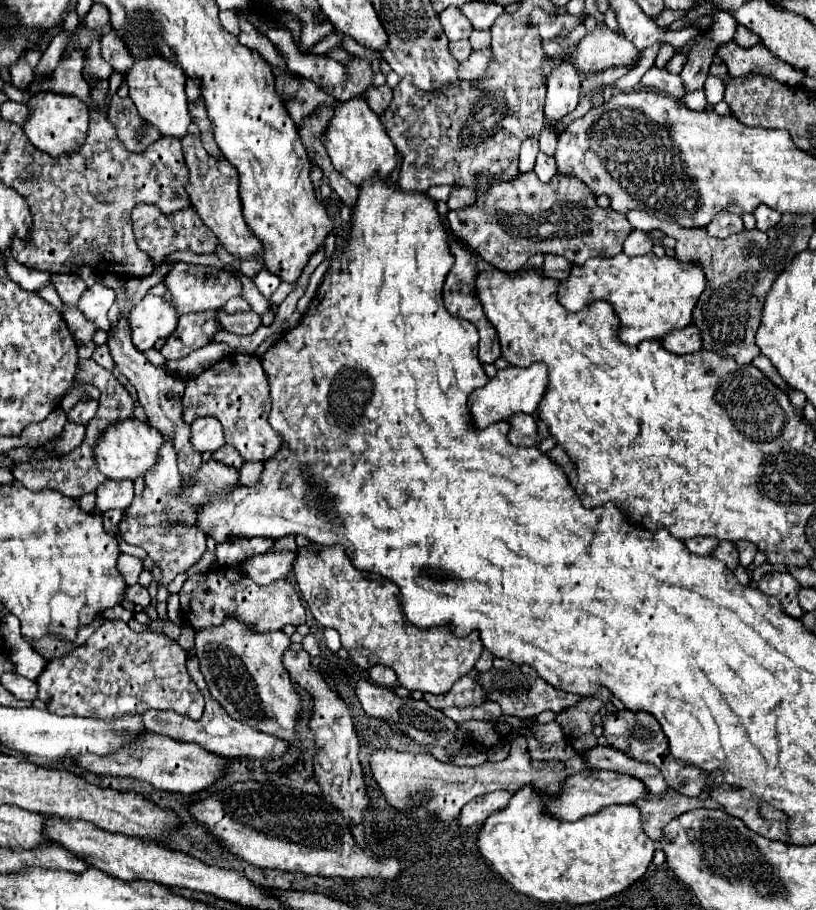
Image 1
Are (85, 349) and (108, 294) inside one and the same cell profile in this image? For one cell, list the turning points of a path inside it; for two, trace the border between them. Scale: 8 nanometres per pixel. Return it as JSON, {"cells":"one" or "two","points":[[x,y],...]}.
{"cells":"two","points":[[77,305],[78,310],[82,312],[82,314],[86,317],[86,320],[89,320],[89,323],[95,324],[95,327],[97,327],[97,329]]}

